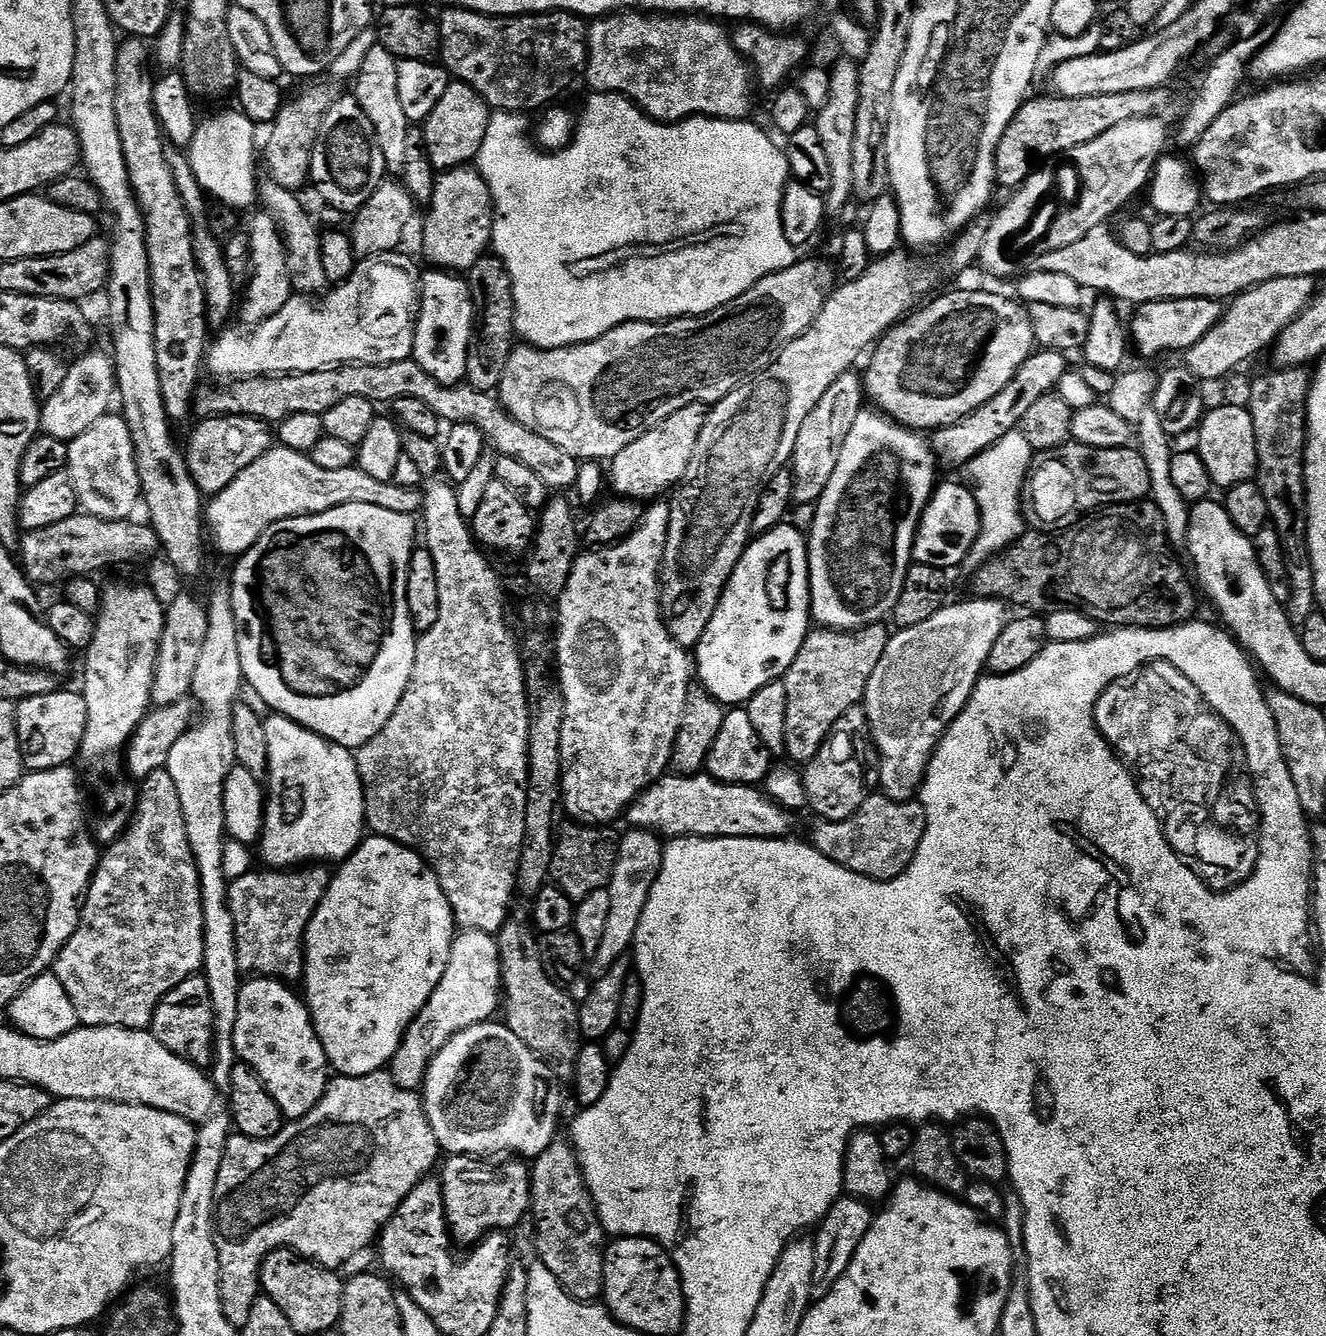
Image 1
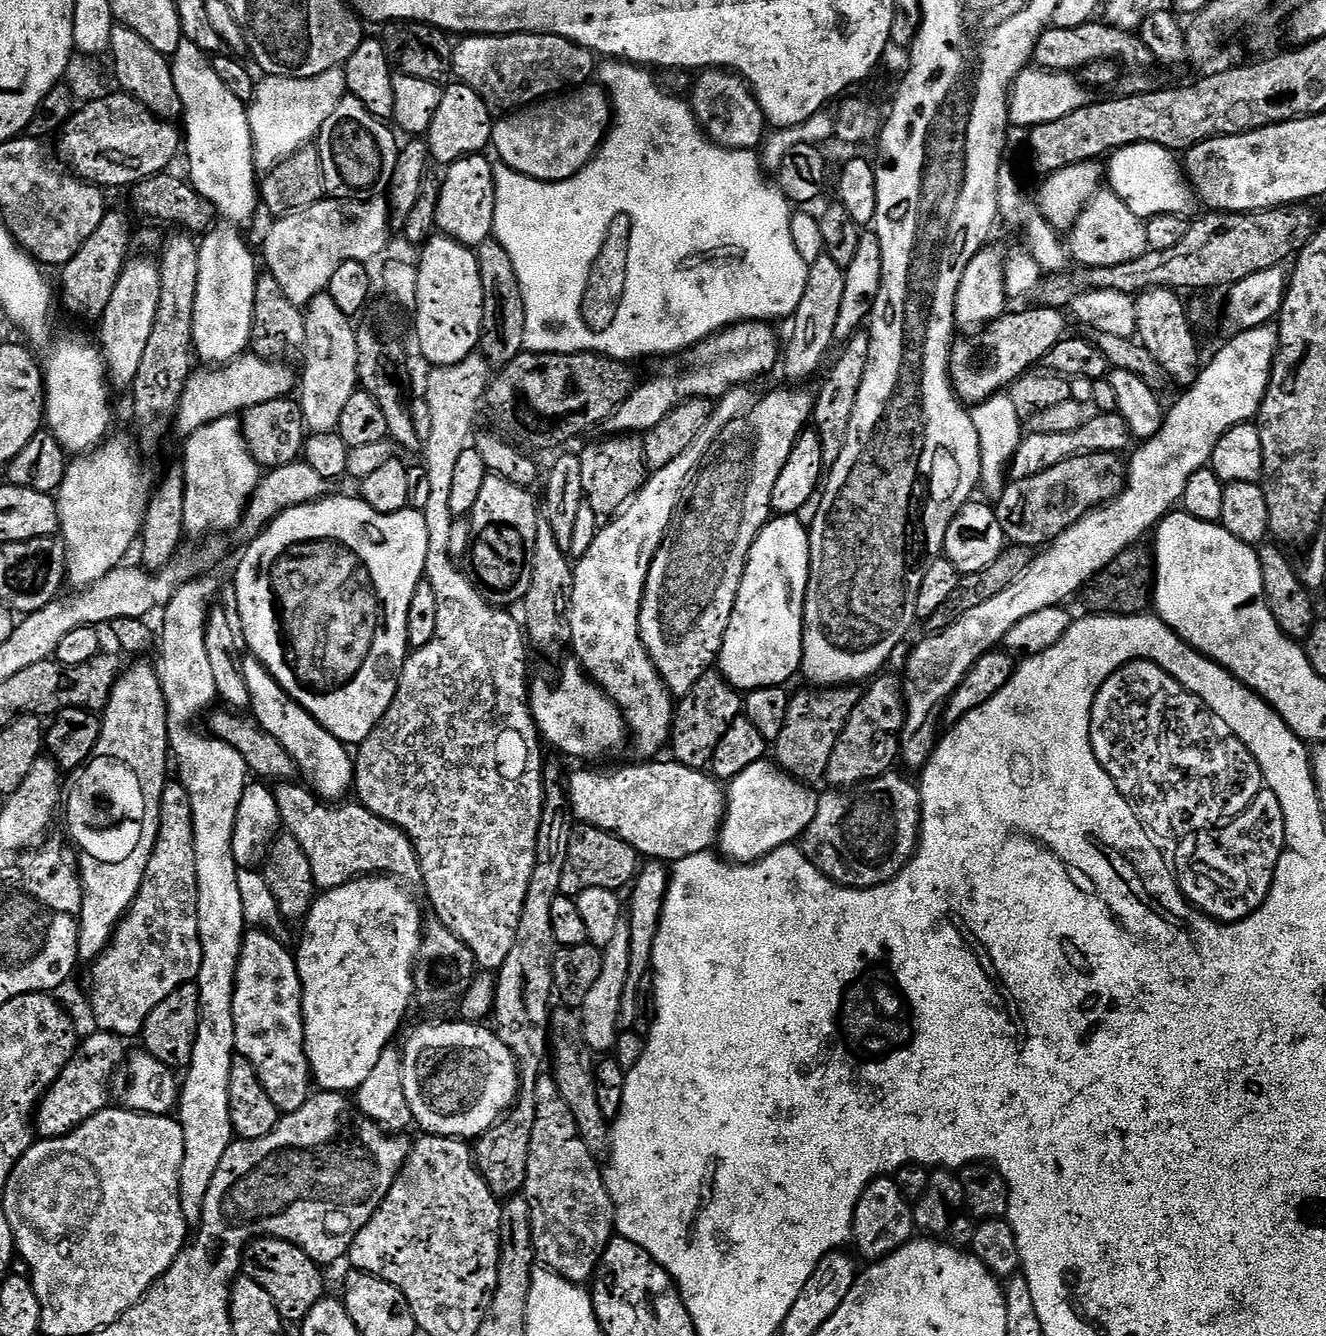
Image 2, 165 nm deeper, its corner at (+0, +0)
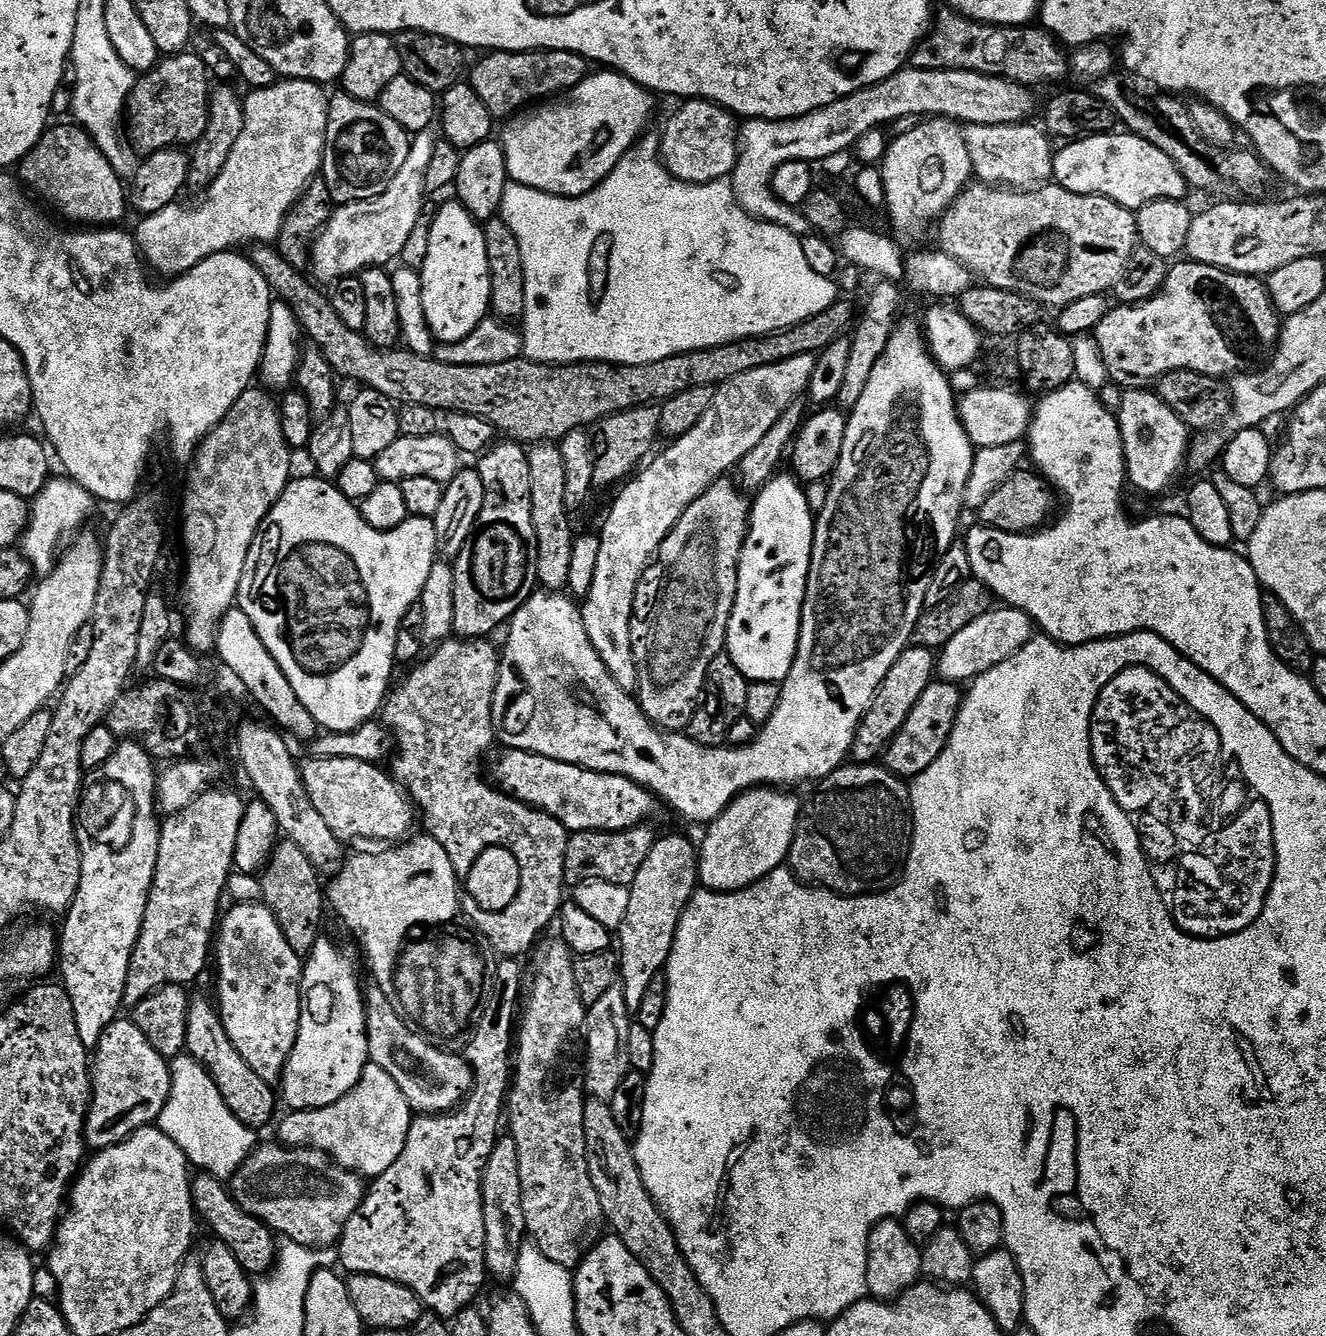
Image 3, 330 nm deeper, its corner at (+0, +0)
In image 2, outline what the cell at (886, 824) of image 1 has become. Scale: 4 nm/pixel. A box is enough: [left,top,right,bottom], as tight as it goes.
[802,770,920,888]

